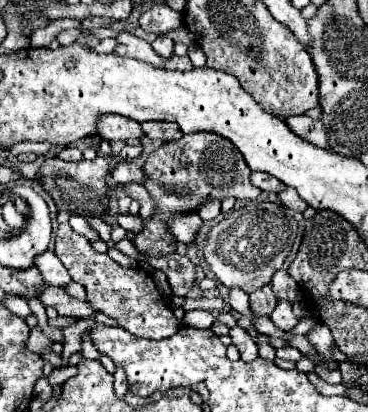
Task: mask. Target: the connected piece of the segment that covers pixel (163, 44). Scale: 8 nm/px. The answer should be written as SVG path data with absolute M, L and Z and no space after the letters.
M159 35L159 37L153 41L153 49L155 49L161 57L173 55L173 47L175 47L175 41L169 39L167 35Z

